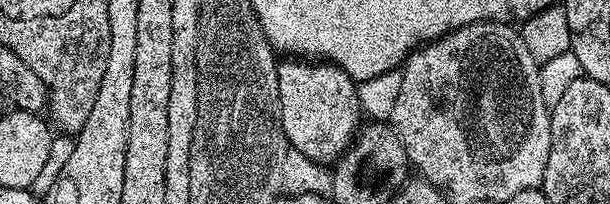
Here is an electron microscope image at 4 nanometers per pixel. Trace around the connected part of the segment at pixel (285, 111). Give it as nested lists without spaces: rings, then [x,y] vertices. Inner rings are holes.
[[[286,58],[278,65],[280,122],[286,143],[312,162],[330,166],[349,150],[363,123],[358,84],[339,64]]]

